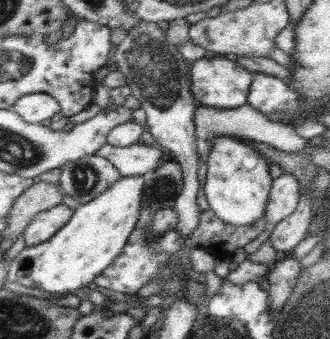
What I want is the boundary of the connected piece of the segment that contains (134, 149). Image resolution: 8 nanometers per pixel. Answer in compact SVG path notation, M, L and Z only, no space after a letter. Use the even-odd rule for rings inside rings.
M139 142L129 147L115 147L106 143L96 151L95 155L100 155L112 162L122 176L144 175L170 160L168 152Z

